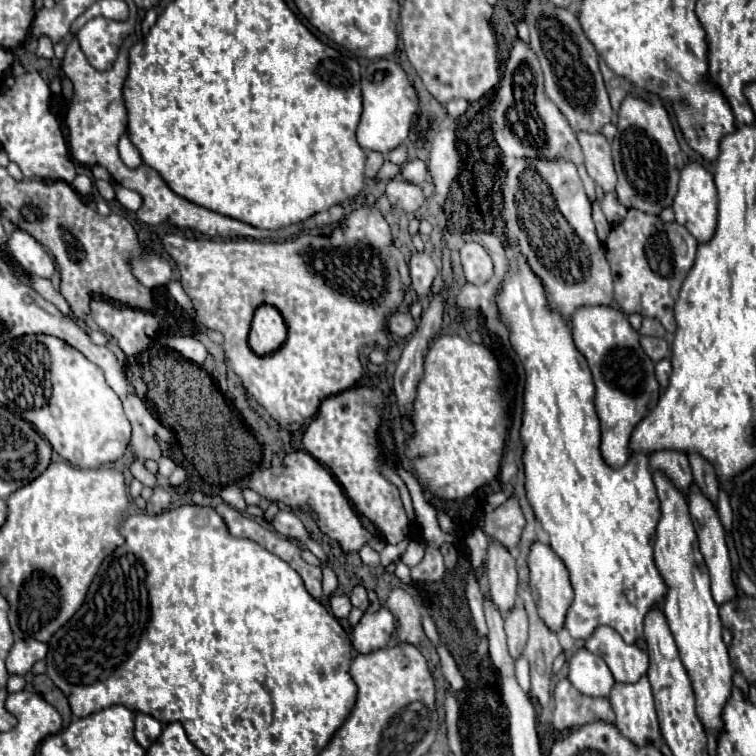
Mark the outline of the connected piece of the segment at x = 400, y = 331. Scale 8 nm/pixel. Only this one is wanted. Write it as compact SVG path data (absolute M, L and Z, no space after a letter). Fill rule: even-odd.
M397 312L389 320L389 330L401 338L407 338L415 332L415 320L409 312Z

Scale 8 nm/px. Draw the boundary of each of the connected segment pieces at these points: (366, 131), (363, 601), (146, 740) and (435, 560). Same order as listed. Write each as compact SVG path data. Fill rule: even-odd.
M387 58L375 60L367 66L361 80L361 88L363 88L363 114L357 128L357 142L363 150L387 154L409 136L413 114L419 108L417 90L409 80L407 72L401 68L401 64Z
M355 586L351 592L351 604L359 610L367 610L369 608L369 598L367 598L367 590L363 586Z
M143 712L135 714L135 738L143 748L149 748L159 738L161 730L163 730L161 722L155 720L153 716Z
M427 548L425 558L411 568L411 578L415 582L437 582L445 574L445 564L439 548Z

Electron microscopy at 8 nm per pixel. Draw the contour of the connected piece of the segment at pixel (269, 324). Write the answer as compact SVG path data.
M259 306L253 316L249 346L255 354L265 356L275 352L287 338L287 326L275 306Z

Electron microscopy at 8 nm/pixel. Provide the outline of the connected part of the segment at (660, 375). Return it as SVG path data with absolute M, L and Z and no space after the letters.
M669 358L659 360L659 362L655 364L655 376L657 376L657 382L661 384L661 388L667 386L669 374L671 374L671 362L669 362Z

